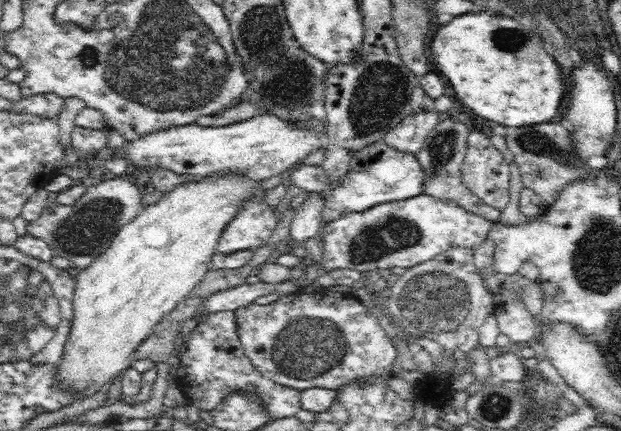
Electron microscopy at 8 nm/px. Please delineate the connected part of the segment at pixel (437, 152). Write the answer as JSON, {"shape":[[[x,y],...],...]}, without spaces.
{"shape":[[[446,118],[429,132],[421,150],[414,153],[424,173],[421,194],[429,195],[433,199],[440,199],[441,201],[454,201],[465,211],[471,211],[475,215],[497,222],[501,210],[480,200],[461,181],[460,167],[467,152],[467,137],[471,131],[473,129],[465,126],[462,122]]]}

